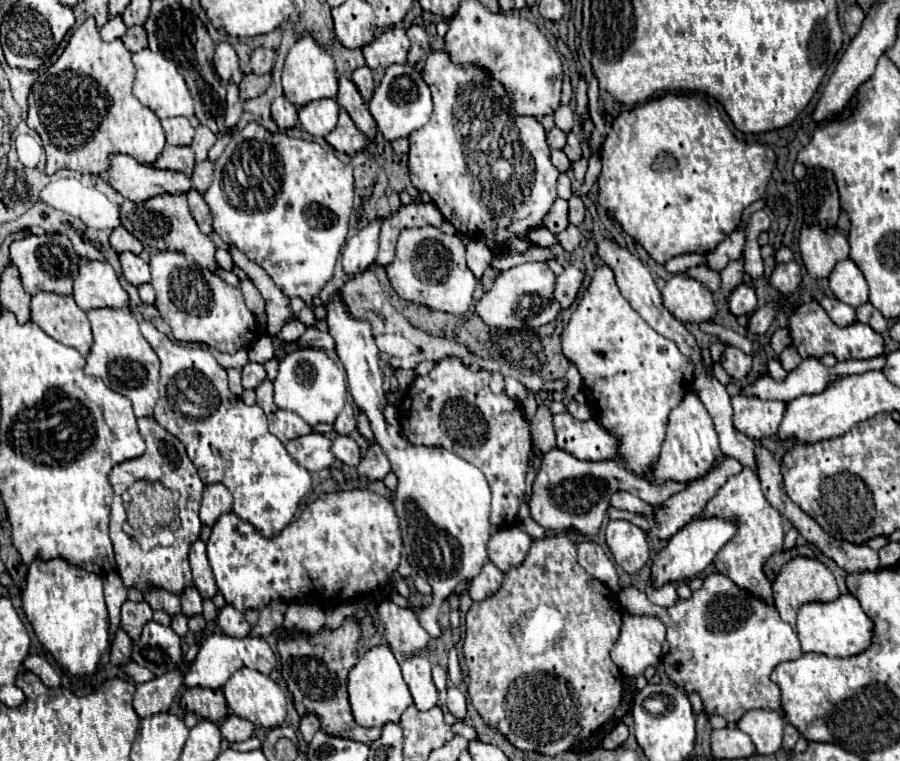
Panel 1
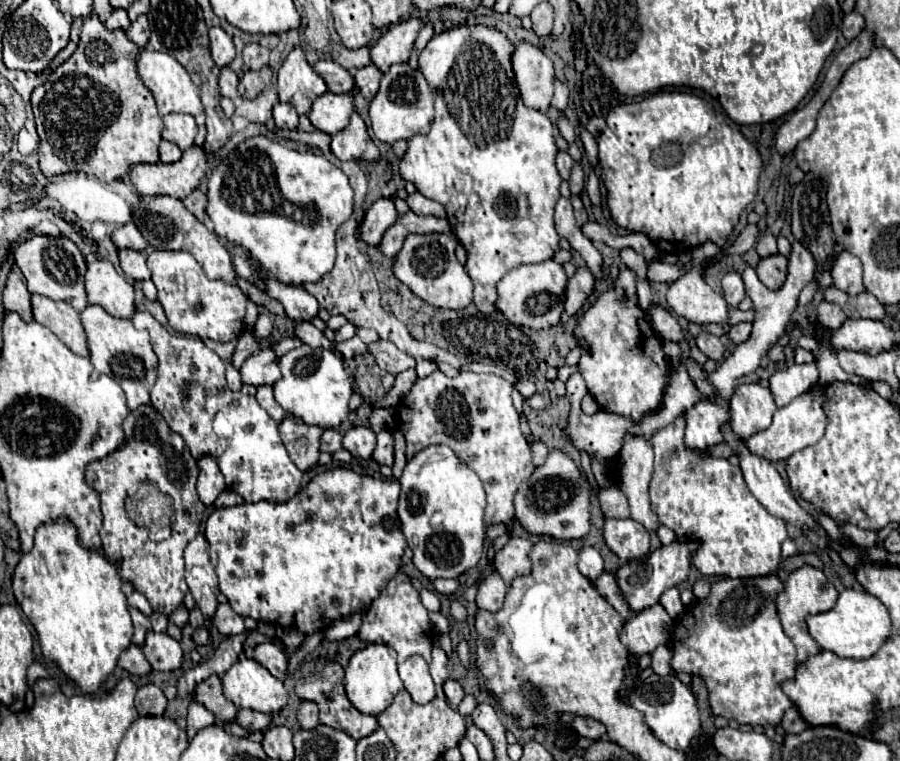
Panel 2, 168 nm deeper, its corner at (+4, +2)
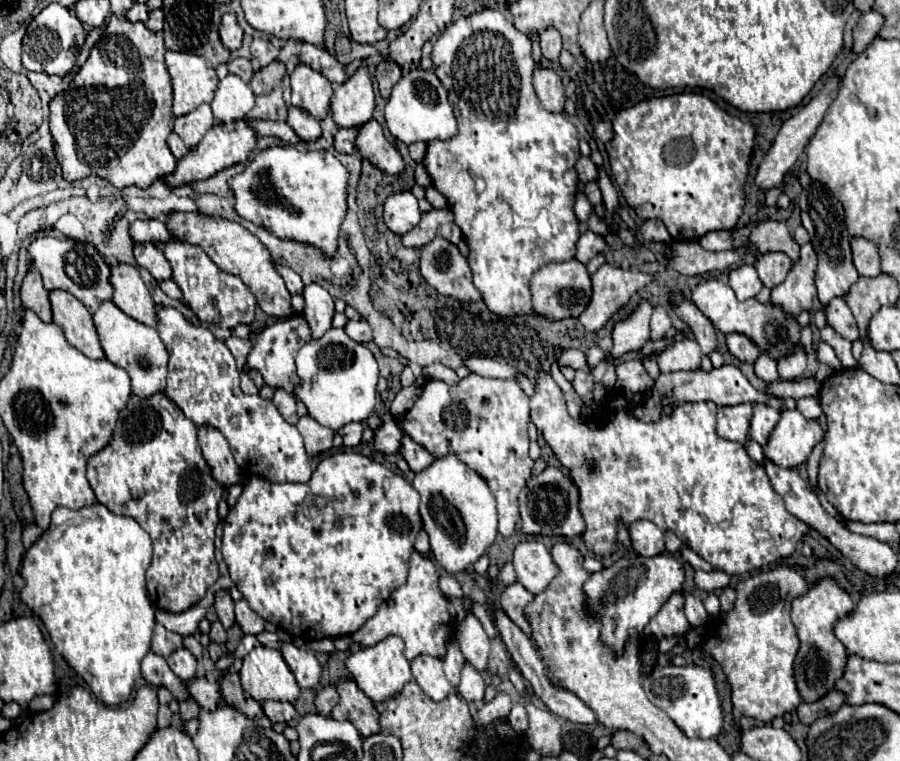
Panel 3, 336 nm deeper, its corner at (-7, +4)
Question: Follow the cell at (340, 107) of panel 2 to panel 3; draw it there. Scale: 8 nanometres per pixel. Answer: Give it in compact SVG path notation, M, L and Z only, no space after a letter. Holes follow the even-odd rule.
M368 63L336 87L330 101L332 117L340 127L360 127L372 119L374 113L374 87L368 73Z

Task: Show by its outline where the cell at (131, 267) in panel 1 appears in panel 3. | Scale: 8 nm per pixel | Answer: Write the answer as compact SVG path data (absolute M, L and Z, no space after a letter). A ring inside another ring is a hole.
M138 243L134 247L134 257L136 257L136 263L146 267L154 275L156 281L164 281L172 277L170 261L154 243Z

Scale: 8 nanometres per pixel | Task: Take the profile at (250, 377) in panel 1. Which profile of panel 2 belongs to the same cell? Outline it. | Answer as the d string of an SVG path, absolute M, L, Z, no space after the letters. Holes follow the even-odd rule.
M273 347L261 349L257 355L251 355L241 365L241 379L249 385L273 385L281 377Z

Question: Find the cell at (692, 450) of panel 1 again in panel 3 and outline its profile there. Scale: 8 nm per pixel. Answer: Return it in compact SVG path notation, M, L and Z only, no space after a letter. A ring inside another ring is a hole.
M752 403L718 407L718 433L720 433L720 437L724 437L728 441L738 441L744 445L748 441L752 409L754 409Z

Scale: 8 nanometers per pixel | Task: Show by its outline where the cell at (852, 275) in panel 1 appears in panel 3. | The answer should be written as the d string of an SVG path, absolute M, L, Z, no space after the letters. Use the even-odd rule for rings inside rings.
M852 237L852 255L854 255L854 265L860 275L876 277L882 273L880 253L874 241L864 239L864 237Z

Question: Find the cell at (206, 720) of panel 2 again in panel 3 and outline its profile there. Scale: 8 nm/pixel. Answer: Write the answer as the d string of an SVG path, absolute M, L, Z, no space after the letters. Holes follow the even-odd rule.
M200 677L200 679L194 679L190 685L188 685L192 697L204 707L204 709L214 709L220 701L218 701L218 687L214 685L214 689L210 687L210 683L206 683L206 677Z

